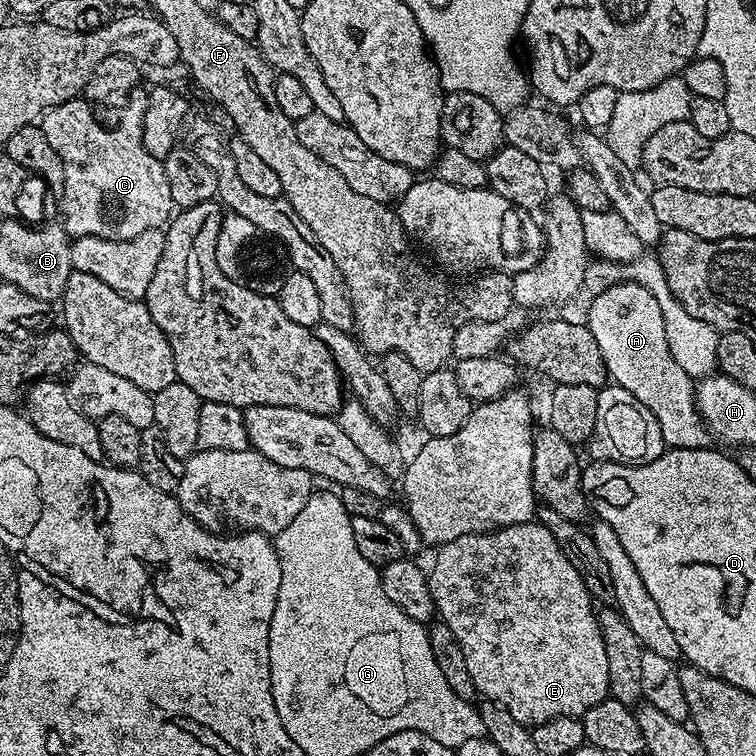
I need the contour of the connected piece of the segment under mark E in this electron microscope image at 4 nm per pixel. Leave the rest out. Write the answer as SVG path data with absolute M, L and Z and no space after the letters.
M539 522L527 524L511 524L509 528L497 528L490 532L475 532L466 534L462 538L454 538L454 542L446 542L435 549L436 557L432 560L432 569L427 569L430 594L436 603L436 611L439 619L458 638L458 646L462 646L462 654L466 658L466 670L470 670L470 678L474 678L474 686L477 693L483 699L492 700L495 704L501 704L518 722L529 726L535 726L542 722L550 722L559 716L583 717L590 706L598 706L598 702L609 699L608 671L606 670L606 642L602 642L602 630L600 629L600 617L597 609L592 609L593 593L586 590L586 582L582 582L582 574L566 558L562 546L554 542L554 534L546 530L546 526Z

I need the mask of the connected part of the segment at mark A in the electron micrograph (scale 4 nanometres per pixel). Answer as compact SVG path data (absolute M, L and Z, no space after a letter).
M630 278L623 282L612 282L607 285L609 288L604 288L592 300L592 305L588 308L588 317L586 323L590 334L594 334L594 342L598 342L598 350L602 350L602 358L608 366L608 373L614 381L615 387L625 388L630 390L630 394L634 394L634 398L642 406L646 406L646 410L650 410L650 414L654 414L654 418L658 418L658 426L662 426L662 438L668 448L706 448L713 443L714 436L710 431L704 419L701 418L699 410L696 408L696 384L693 377L686 374L686 370L682 370L682 366L678 366L678 362L674 362L674 358L668 349L666 342L666 322L662 314L662 306L658 302L658 298L654 298L654 294L650 294L650 290L646 290L646 286L636 284Z

